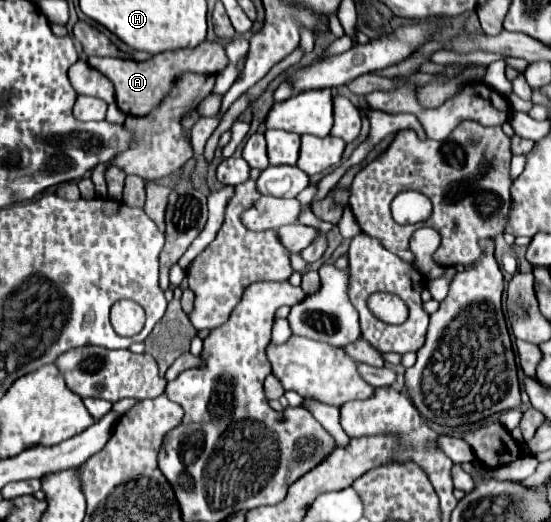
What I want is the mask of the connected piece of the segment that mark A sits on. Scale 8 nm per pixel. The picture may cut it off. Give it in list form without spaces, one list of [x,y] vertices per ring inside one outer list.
[[[201,42],[197,48],[189,50],[175,50],[157,54],[145,62],[137,60],[117,60],[117,58],[89,58],[87,60],[91,68],[99,68],[101,74],[105,74],[113,86],[115,86],[115,100],[121,112],[133,114],[133,116],[145,116],[155,108],[161,98],[167,94],[167,90],[173,86],[175,78],[183,72],[201,72],[201,74],[217,74],[227,66],[225,48],[219,42]]]

